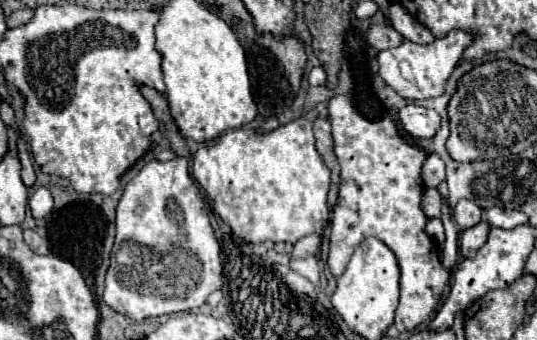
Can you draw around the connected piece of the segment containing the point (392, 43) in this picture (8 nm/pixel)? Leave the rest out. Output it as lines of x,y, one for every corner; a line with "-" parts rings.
371,25
369,33
367,33
367,41
377,49
377,51
385,51
391,47
399,47
399,43
403,43
403,37
391,27
391,25

